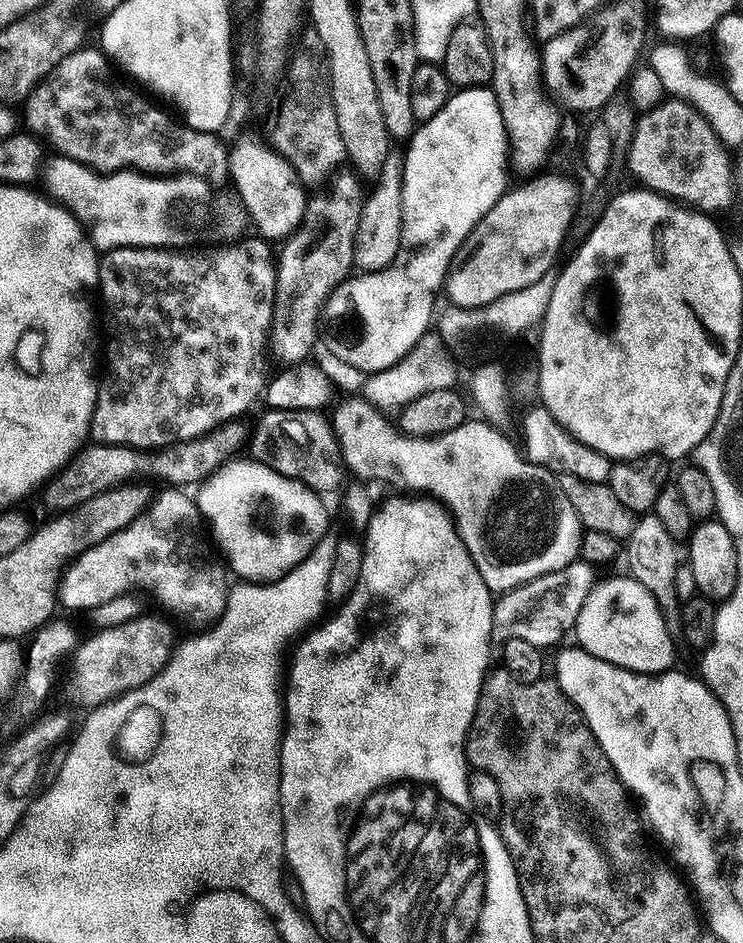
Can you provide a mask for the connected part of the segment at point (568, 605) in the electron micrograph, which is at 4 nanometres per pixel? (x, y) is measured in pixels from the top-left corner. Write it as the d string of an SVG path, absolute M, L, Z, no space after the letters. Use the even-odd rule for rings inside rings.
M577 558L571 564L562 566L562 570L542 574L503 593L492 606L493 641L523 638L525 642L534 642L534 646L541 650L548 650L551 644L559 645L559 640L575 629L582 602L586 602L586 594L590 594L598 579L597 573L592 572L595 572L593 565Z

